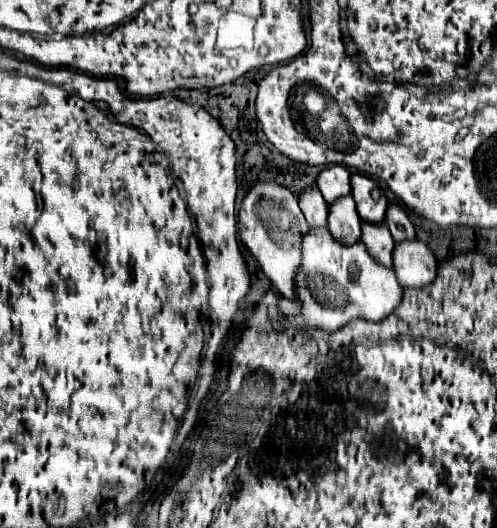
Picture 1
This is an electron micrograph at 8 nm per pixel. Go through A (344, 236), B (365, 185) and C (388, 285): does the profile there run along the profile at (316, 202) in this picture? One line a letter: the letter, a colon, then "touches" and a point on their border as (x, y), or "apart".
A: touches (328, 215)
B: apart
C: touches (318, 227)

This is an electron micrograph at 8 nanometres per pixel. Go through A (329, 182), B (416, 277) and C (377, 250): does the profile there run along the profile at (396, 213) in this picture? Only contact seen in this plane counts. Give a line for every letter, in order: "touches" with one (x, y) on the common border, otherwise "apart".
A: apart
B: touches (406, 239)
C: touches (389, 232)

